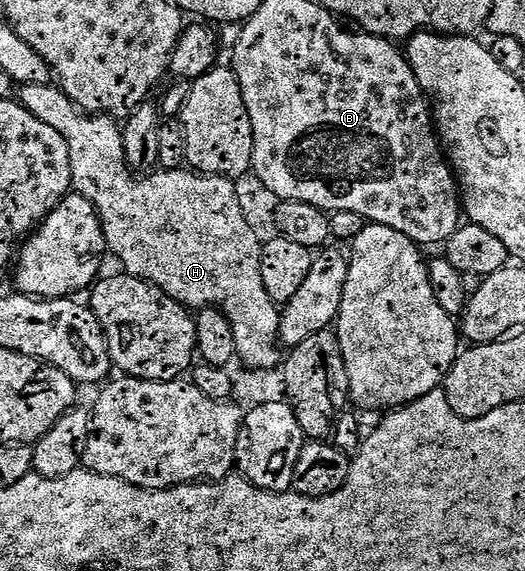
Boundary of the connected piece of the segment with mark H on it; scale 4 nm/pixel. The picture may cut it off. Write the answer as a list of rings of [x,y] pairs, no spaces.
[[[53,83],[21,85],[20,102],[32,115],[40,118],[40,122],[51,124],[68,142],[73,191],[94,204],[109,255],[114,255],[126,267],[123,268],[125,275],[147,280],[186,305],[187,309],[221,308],[234,331],[237,359],[248,368],[277,369],[284,360],[279,339],[280,308],[264,286],[263,244],[257,240],[257,231],[248,224],[248,218],[241,210],[235,181],[229,176],[204,176],[185,167],[170,168],[167,172],[154,170],[139,178],[126,163],[122,128],[117,119],[85,112]]]

